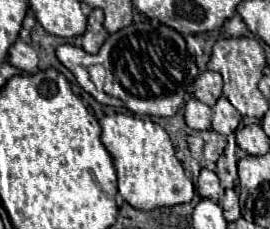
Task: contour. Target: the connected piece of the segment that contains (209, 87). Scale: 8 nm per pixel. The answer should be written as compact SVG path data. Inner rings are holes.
M210 70L202 72L196 78L194 86L196 86L194 96L208 106L214 106L216 100L222 96L222 76L218 72L210 72Z

